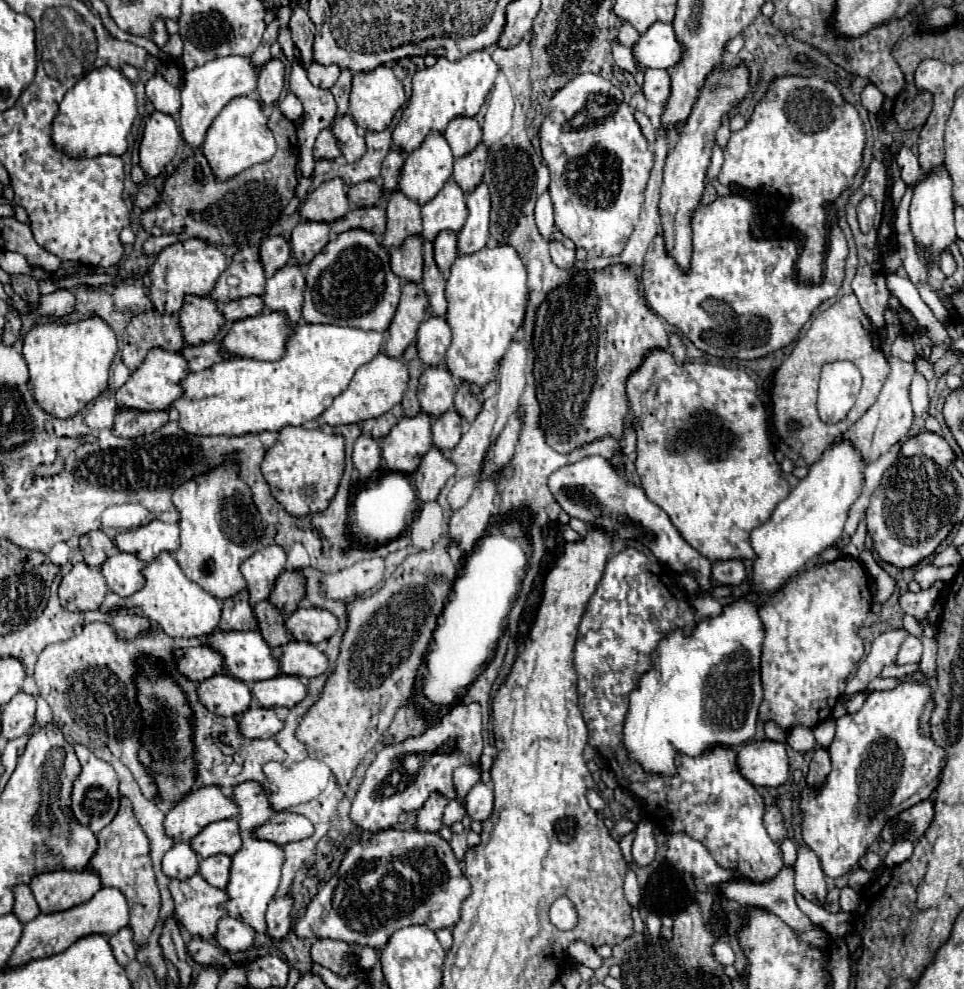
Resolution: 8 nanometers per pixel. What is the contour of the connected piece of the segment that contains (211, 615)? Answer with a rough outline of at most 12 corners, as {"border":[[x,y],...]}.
{"border":[[171,553],[143,569],[145,585],[99,611],[137,607],[169,637],[217,629],[221,601],[189,581]]}

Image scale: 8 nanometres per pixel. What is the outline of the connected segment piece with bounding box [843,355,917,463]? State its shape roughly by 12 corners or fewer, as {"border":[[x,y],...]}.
{"border":[[889,355],[875,405],[843,437],[869,463],[905,439],[917,363]]}

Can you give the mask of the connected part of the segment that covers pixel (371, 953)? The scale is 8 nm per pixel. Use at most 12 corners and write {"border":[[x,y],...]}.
{"border":[[361,947],[361,967],[371,969],[377,963],[373,947]]}

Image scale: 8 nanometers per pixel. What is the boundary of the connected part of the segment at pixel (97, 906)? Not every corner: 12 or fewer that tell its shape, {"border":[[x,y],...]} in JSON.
{"border":[[99,889],[83,905],[23,927],[5,969],[63,953],[81,937],[129,923],[123,893]]}

